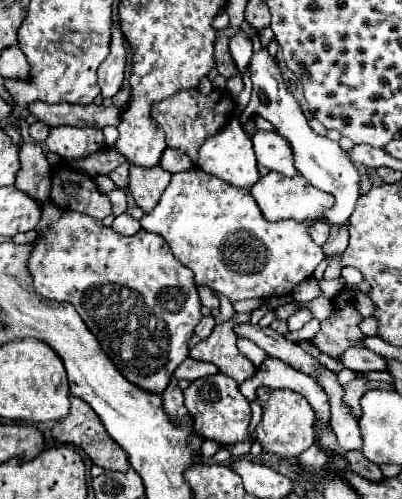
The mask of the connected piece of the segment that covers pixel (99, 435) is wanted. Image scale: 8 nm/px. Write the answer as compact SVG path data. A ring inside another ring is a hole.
M72 397L70 403L72 403L70 405L70 415L66 419L58 421L58 425L52 427L52 437L58 443L74 443L74 445L78 445L92 459L94 465L98 465L98 467L102 467L106 471L126 471L130 465L128 465L128 457L126 457L124 449L120 449L120 445L116 445L112 441L112 437L108 437L106 429L102 427L100 419L96 417L96 413L86 405L86 401L78 399L78 397Z

